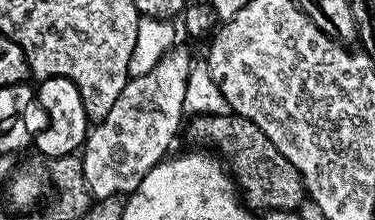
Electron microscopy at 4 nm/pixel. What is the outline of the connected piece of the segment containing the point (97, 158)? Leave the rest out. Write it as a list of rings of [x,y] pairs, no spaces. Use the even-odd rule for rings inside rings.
[[[179,44],[170,49],[151,72],[128,77],[109,116],[88,129],[87,140],[81,147],[85,184],[92,199],[130,196],[147,173],[168,157],[170,150],[167,149],[185,122],[185,88],[192,69],[190,52]]]

